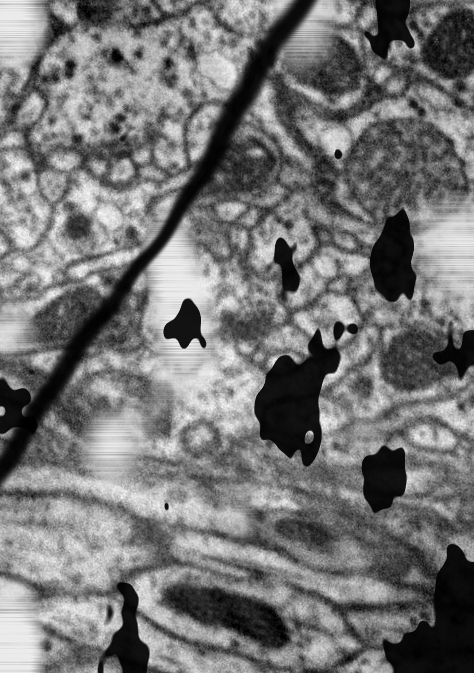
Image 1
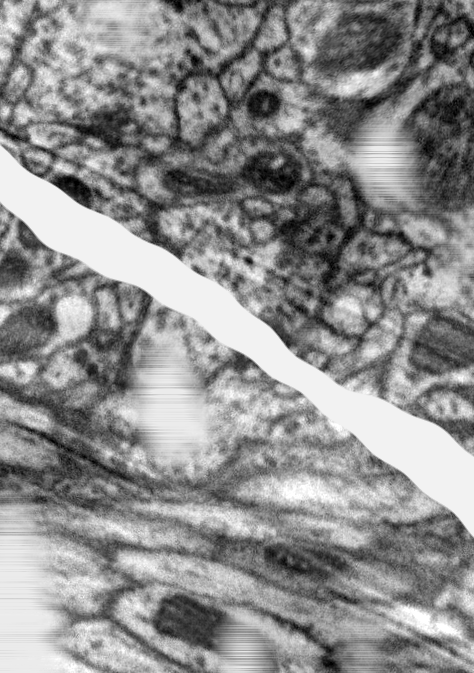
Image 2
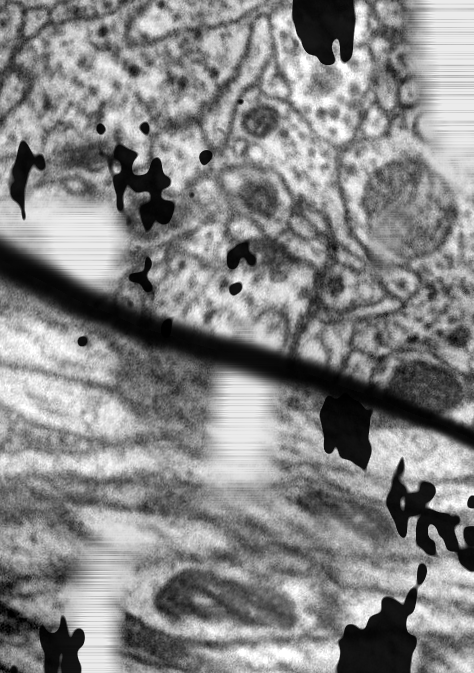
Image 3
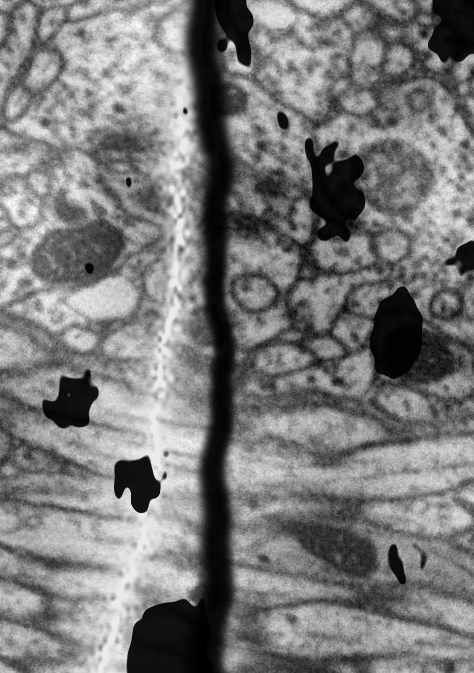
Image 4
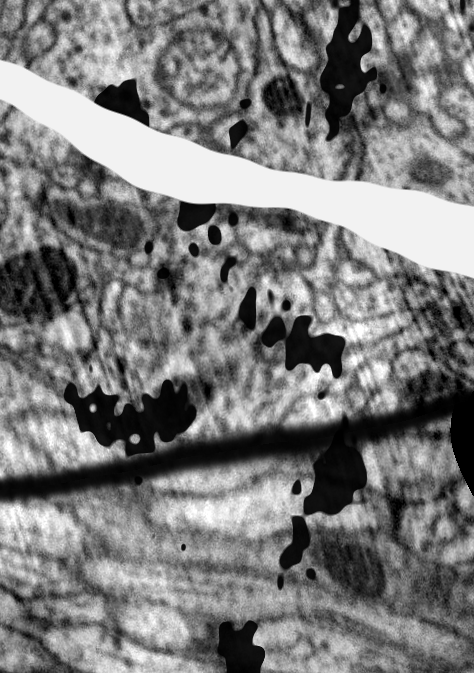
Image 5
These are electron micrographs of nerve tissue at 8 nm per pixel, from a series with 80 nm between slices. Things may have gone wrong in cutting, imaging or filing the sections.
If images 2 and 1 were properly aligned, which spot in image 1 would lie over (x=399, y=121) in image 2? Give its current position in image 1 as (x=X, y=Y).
(x=351, y=145)

